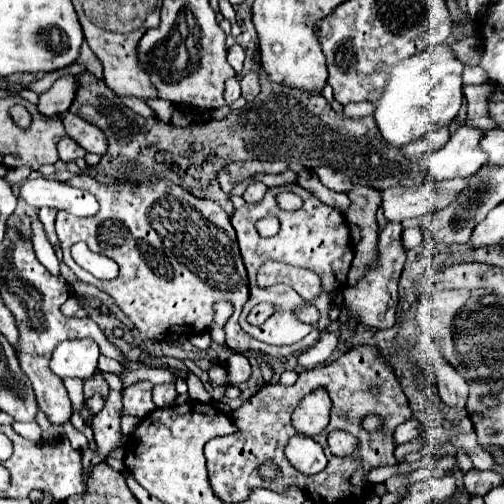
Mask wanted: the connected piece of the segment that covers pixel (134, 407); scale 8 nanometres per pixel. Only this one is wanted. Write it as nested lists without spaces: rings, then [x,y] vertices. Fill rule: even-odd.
[[[148,380],[136,382],[130,388],[124,390],[124,412],[132,414],[136,418],[144,418],[148,416],[148,412],[152,412],[154,402],[152,402],[152,388],[154,384]]]

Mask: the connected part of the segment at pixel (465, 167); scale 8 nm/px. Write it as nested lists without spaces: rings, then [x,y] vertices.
[[[462,124],[450,136],[450,140],[444,148],[430,152],[422,160],[422,166],[438,182],[452,180],[458,176],[470,178],[488,162],[488,154],[484,150],[480,150],[482,136],[484,136],[484,130]]]

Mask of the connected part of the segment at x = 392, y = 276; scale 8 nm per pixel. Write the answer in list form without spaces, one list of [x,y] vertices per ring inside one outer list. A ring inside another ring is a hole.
[[[388,222],[386,228],[380,230],[376,250],[378,250],[378,260],[368,268],[368,272],[350,290],[344,288],[344,304],[350,310],[350,318],[352,316],[356,318],[357,327],[362,325],[377,329],[392,328],[396,324],[398,278],[400,278],[404,262],[406,262],[406,250],[402,246],[402,224],[400,222]],[[390,304],[394,304],[394,308]]]

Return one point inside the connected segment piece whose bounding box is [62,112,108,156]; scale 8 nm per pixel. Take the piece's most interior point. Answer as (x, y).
(87, 135)

